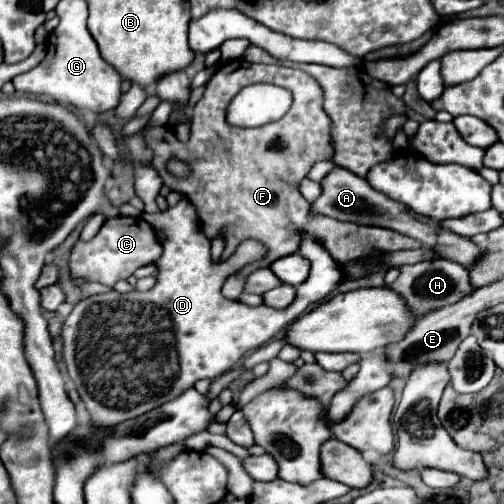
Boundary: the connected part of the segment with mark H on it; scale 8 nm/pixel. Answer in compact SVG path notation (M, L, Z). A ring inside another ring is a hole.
M431 260L431 264L411 264L401 266L399 270L401 270L399 278L393 284L389 284L389 288L393 292L401 292L409 312L419 318L429 314L431 310L451 306L475 290L471 286L471 278L467 278L467 268L451 260Z

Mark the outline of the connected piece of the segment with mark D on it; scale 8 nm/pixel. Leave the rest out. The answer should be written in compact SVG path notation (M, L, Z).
M181 198L177 206L167 208L161 214L143 214L143 218L155 228L165 232L163 254L157 264L157 284L147 292L129 292L117 294L115 290L107 294L97 294L83 298L73 306L73 312L63 324L63 358L69 370L71 380L87 406L93 424L113 426L127 418L135 418L153 410L155 406L177 398L183 390L191 388L195 380L217 378L223 372L231 370L245 352L259 348L261 344L275 338L289 322L309 310L311 304L321 302L329 292L333 292L343 280L339 264L327 254L327 250L305 234L299 253L311 262L311 272L306 281L296 287L295 302L287 310L273 310L271 306L247 306L221 296L221 286L225 278L235 274L239 268L251 260L259 260L265 250L261 242L245 240L237 252L219 264L211 264L211 242L205 238L201 226L197 226L195 208L187 198Z

